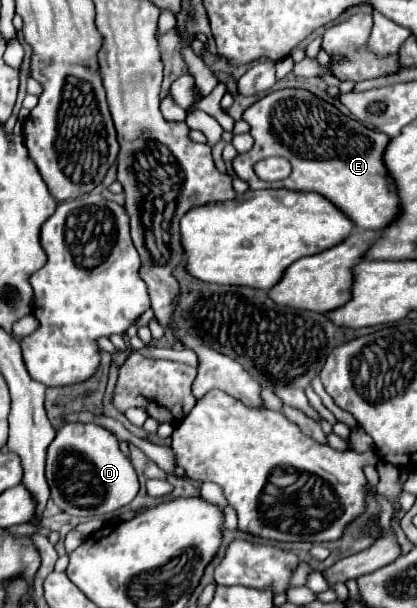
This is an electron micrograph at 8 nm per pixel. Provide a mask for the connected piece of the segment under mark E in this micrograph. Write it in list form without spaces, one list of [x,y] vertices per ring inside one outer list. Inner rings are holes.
[[[305,89],[271,91],[253,103],[243,113],[243,119],[251,125],[255,145],[251,151],[233,159],[233,171],[239,179],[249,183],[249,189],[291,189],[319,193],[337,209],[347,213],[357,229],[377,231],[387,227],[397,217],[395,213],[399,211],[399,197],[381,163],[381,155],[389,143],[385,133],[369,129],[357,119],[345,117],[333,103]],[[265,157],[285,157],[293,167],[291,175],[275,183],[261,181],[253,167]]]

